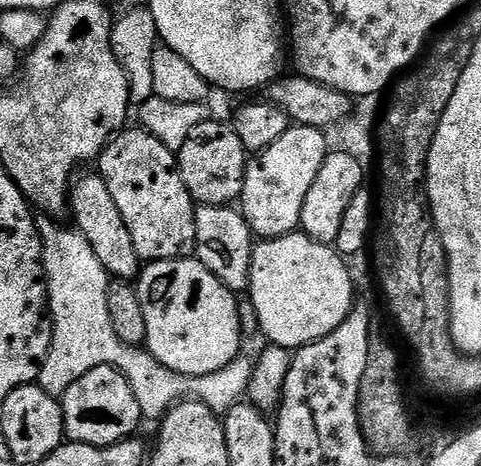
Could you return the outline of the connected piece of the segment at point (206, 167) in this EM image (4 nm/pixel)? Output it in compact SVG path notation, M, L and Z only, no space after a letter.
M212 118L197 126L189 134L189 142L181 146L177 154L179 173L196 205L231 206L242 197L243 179L247 173L249 154L243 149L241 138L237 138L230 123L218 124Z

